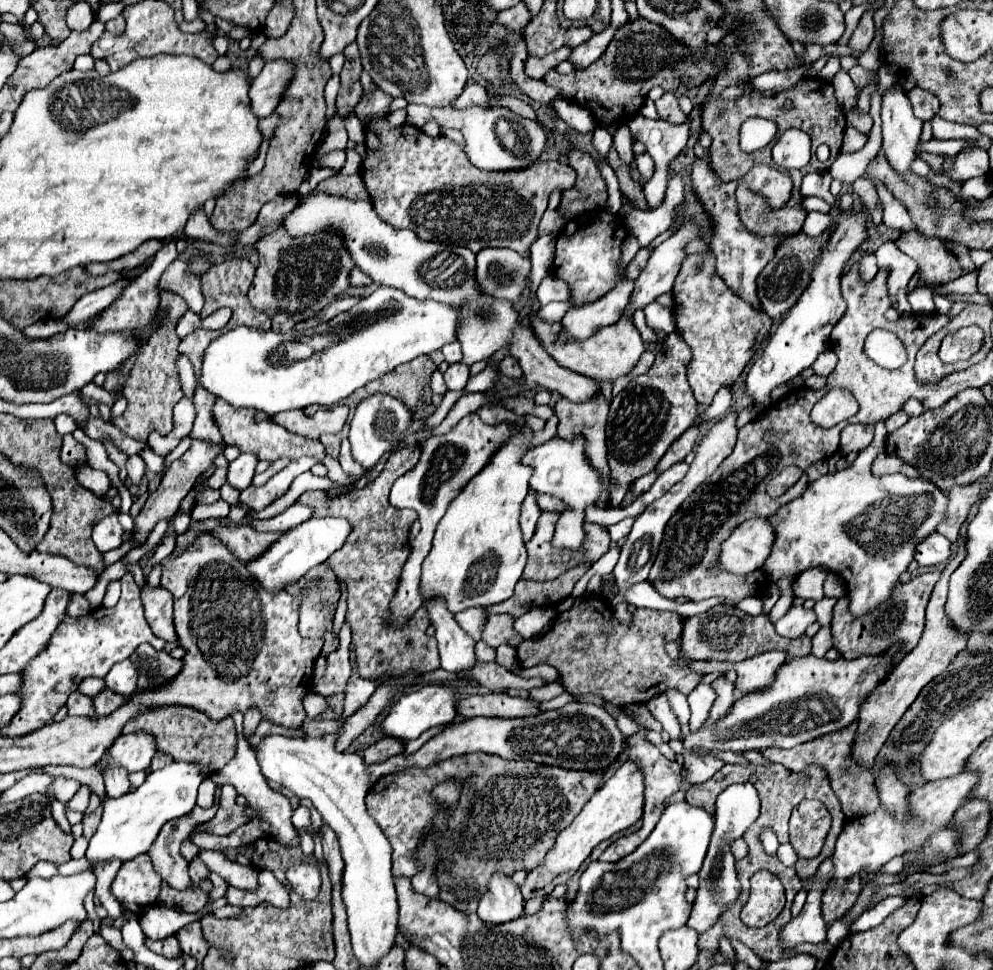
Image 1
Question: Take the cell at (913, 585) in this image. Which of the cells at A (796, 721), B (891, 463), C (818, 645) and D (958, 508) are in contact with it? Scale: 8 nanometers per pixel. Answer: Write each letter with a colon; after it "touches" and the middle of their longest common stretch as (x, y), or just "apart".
A: touches (873, 655)
B: apart
C: touches (832, 635)
D: apart

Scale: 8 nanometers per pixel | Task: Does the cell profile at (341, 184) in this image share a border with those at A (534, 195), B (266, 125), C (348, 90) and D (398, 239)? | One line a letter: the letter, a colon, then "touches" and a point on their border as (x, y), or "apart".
A: touches (363, 183)
B: apart
C: apart
D: touches (342, 196)

